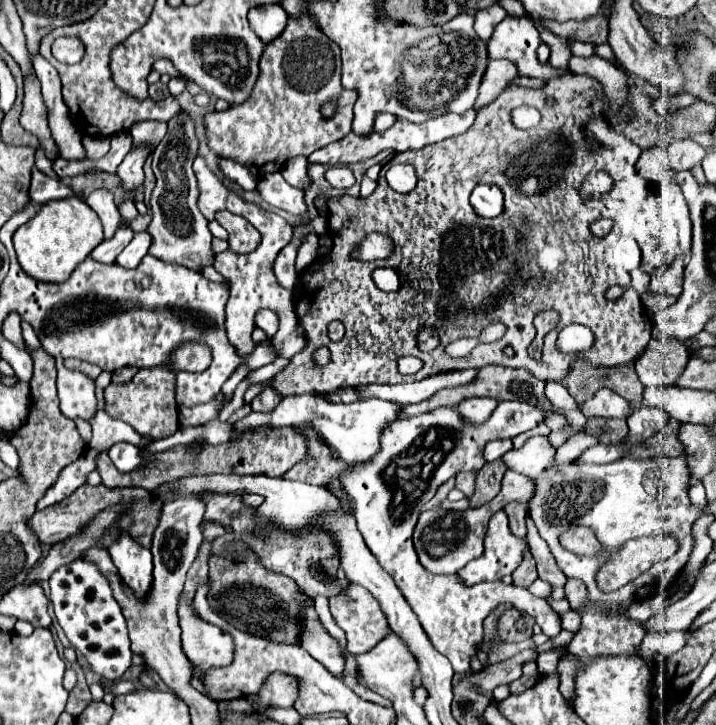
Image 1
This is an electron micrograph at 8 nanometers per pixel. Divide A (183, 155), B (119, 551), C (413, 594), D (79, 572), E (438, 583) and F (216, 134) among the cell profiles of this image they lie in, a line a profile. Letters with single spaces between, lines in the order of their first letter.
A
B
C E
D
F

